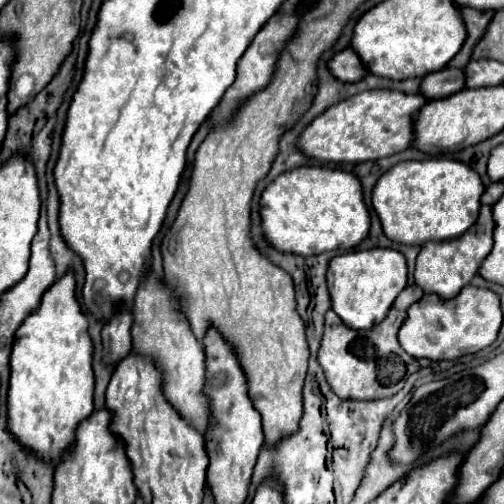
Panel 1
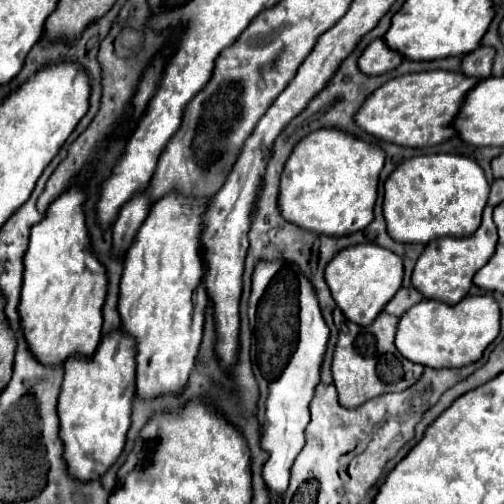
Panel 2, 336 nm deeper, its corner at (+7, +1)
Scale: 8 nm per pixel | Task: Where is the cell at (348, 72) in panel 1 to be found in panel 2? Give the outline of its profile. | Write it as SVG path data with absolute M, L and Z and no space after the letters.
M377 38L361 54L359 68L361 68L361 72L365 72L369 76L377 76L377 74L385 74L385 72L395 70L401 62L403 62L403 56L399 52L391 50L387 46L385 38Z

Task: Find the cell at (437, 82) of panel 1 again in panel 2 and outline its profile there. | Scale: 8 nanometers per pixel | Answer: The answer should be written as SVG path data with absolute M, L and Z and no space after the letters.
M479 46L477 50L463 56L461 72L467 76L475 76L475 78L487 78L487 76L491 76L493 58L495 58L495 48Z

